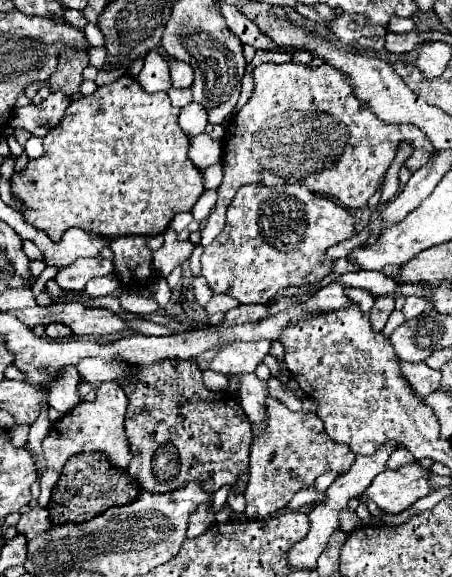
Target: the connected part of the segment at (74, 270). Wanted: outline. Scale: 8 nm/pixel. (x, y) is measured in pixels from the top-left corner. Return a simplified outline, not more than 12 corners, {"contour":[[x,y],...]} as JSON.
{"contour":[[79,258],[61,268],[55,282],[83,290],[91,278],[111,276],[113,262]]}

